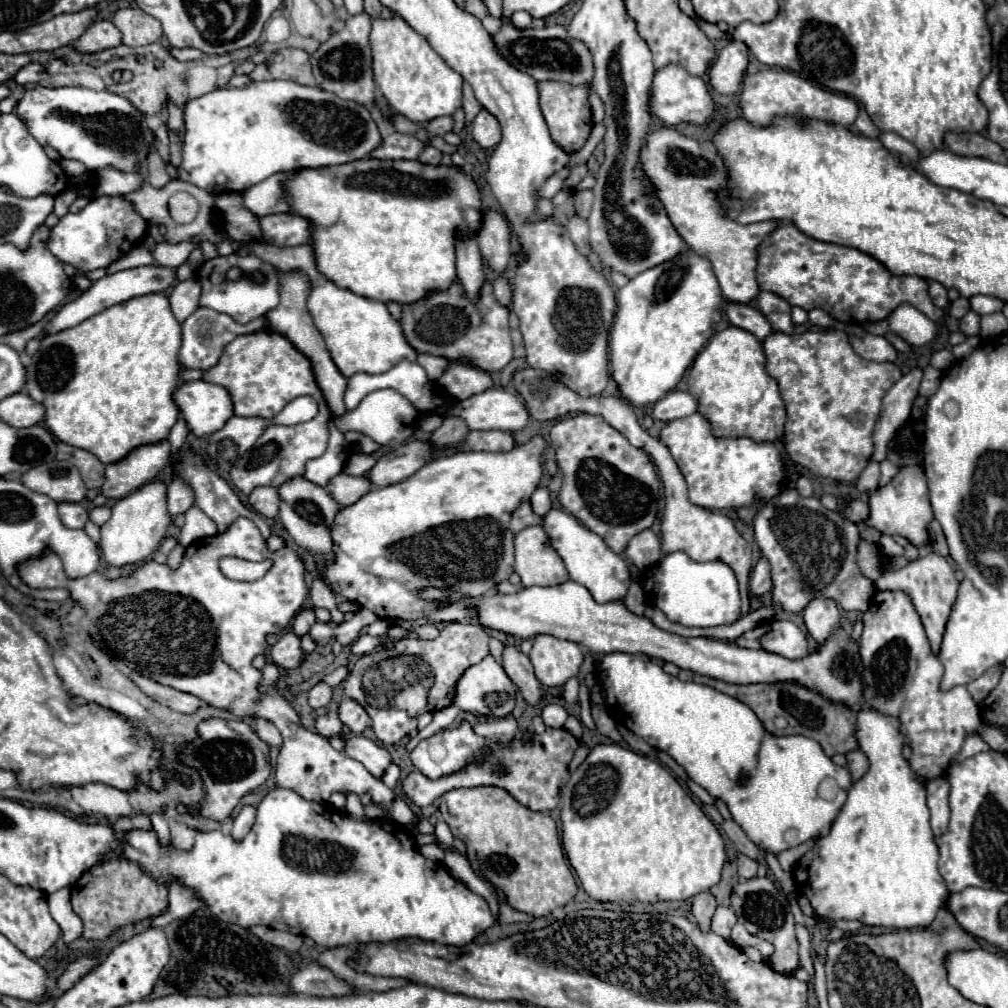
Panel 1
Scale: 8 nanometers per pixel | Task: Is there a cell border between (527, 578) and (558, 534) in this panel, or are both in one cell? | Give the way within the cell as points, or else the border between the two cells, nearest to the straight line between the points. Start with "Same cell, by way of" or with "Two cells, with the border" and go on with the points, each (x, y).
Two cells, with the border (541, 525), (546, 532), (549, 546), (563, 559), (570, 579)

